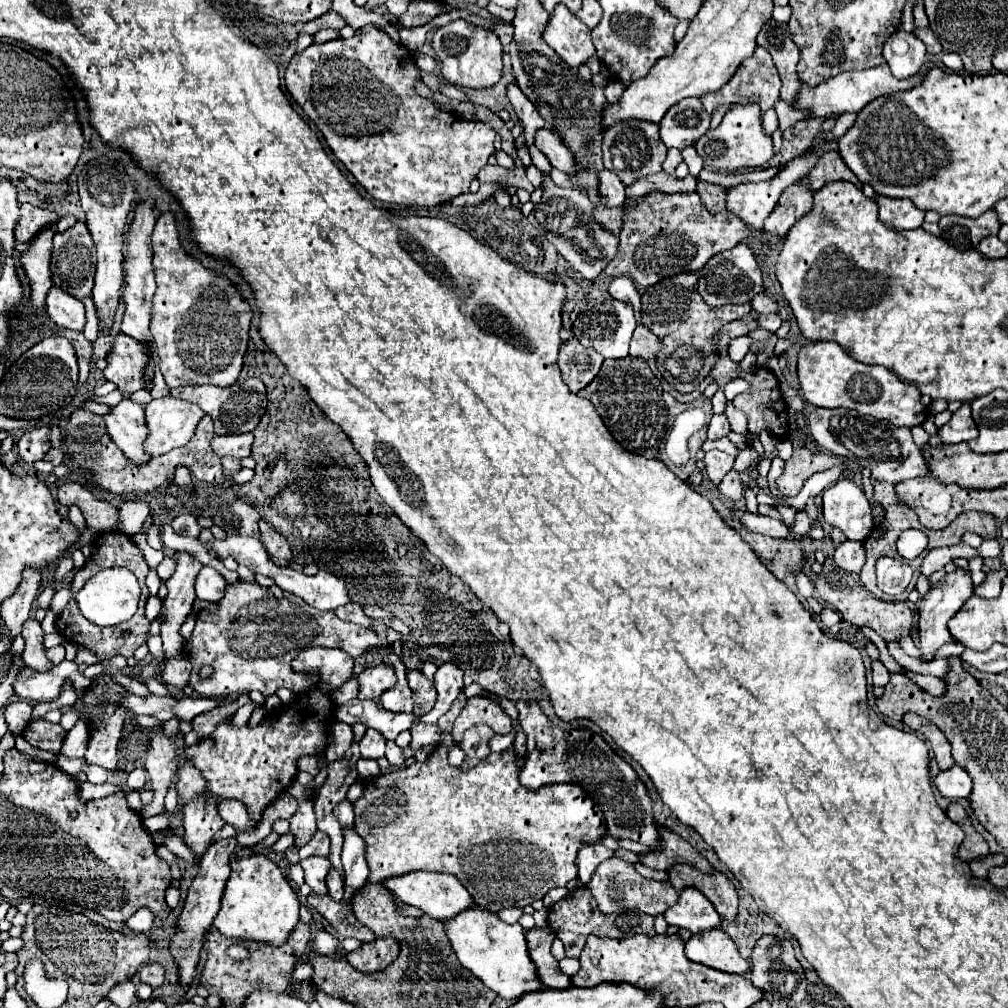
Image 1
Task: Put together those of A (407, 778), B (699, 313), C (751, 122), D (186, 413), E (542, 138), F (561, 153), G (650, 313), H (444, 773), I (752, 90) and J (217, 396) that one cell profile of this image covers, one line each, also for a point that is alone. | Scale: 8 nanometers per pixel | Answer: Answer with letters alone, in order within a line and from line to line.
A H
B G
C
D
E F
I
J

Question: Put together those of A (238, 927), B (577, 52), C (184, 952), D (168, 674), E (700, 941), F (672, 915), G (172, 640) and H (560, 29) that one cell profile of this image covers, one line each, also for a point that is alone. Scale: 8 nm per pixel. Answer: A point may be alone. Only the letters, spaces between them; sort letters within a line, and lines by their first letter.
A
B H
C
D
E
F
G

